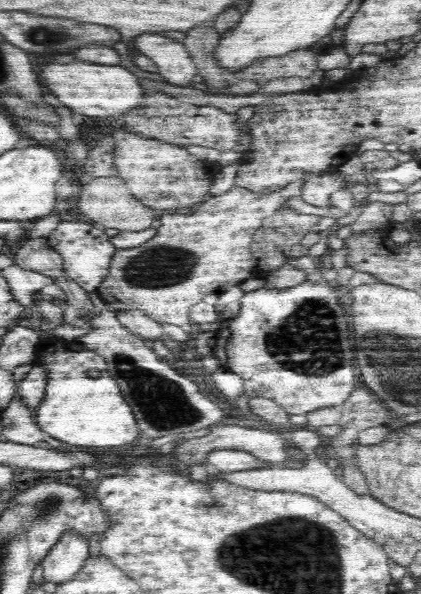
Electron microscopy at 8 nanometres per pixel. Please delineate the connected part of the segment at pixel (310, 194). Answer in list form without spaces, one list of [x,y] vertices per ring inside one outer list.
[[[333,169],[325,173],[307,174],[302,180],[300,199],[317,207],[332,207],[330,195],[343,188],[345,183],[345,178],[341,174],[335,176]]]

